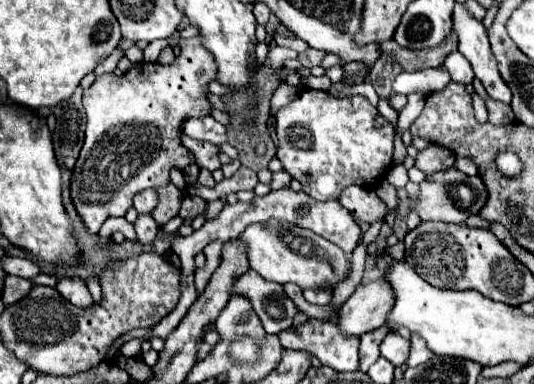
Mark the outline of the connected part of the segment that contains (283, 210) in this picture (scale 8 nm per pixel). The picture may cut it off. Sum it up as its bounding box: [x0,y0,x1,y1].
[120,187,360,357]

